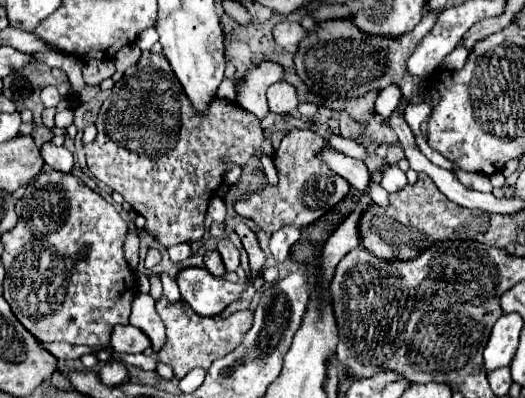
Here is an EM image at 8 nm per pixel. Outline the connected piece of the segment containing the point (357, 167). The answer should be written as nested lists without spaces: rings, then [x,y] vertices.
[[[324,145],[324,149],[320,149],[318,157],[340,177],[344,177],[354,189],[358,191],[364,191],[366,185],[368,185],[368,179],[370,179],[370,173],[368,173],[368,167],[364,165],[364,161],[358,161],[358,159],[352,159],[340,151],[336,151],[332,145]]]

